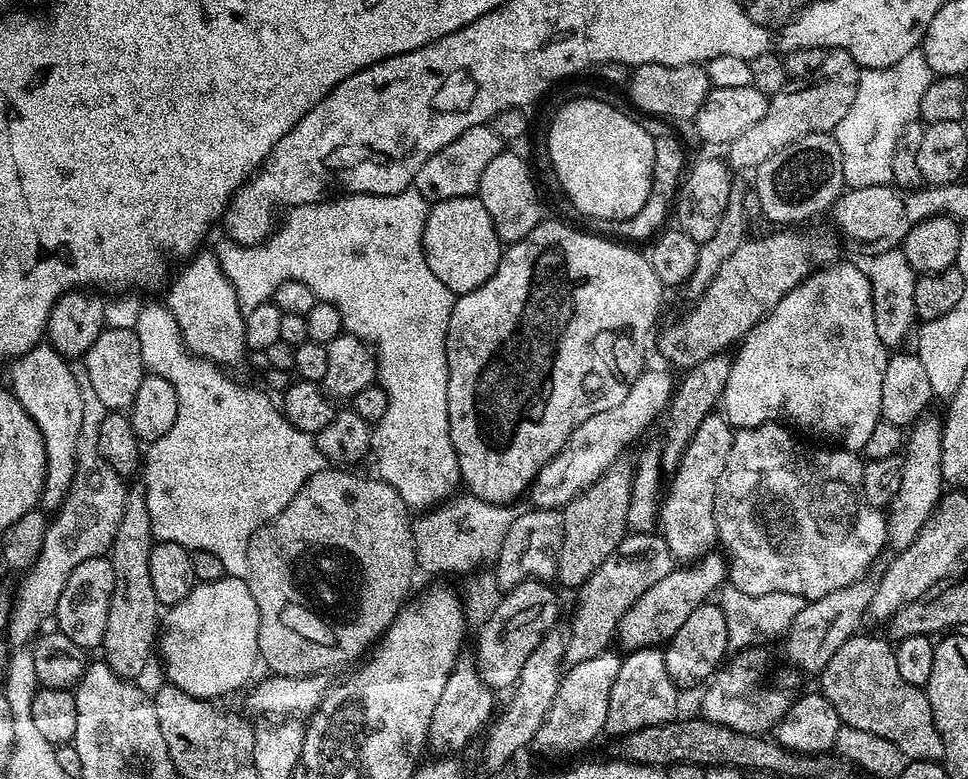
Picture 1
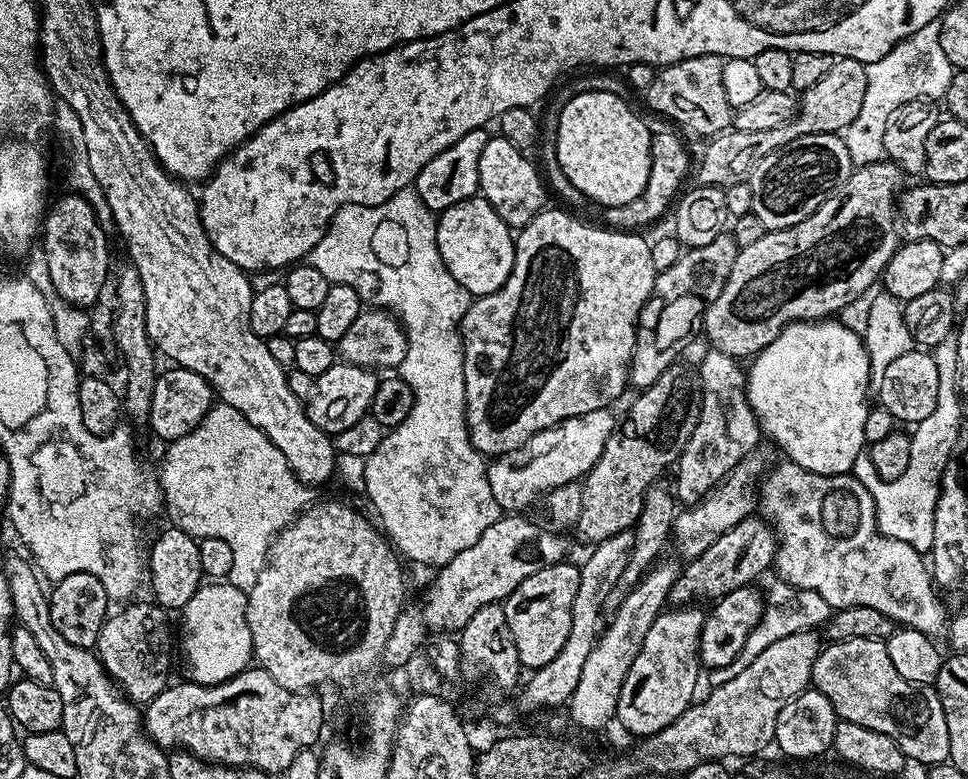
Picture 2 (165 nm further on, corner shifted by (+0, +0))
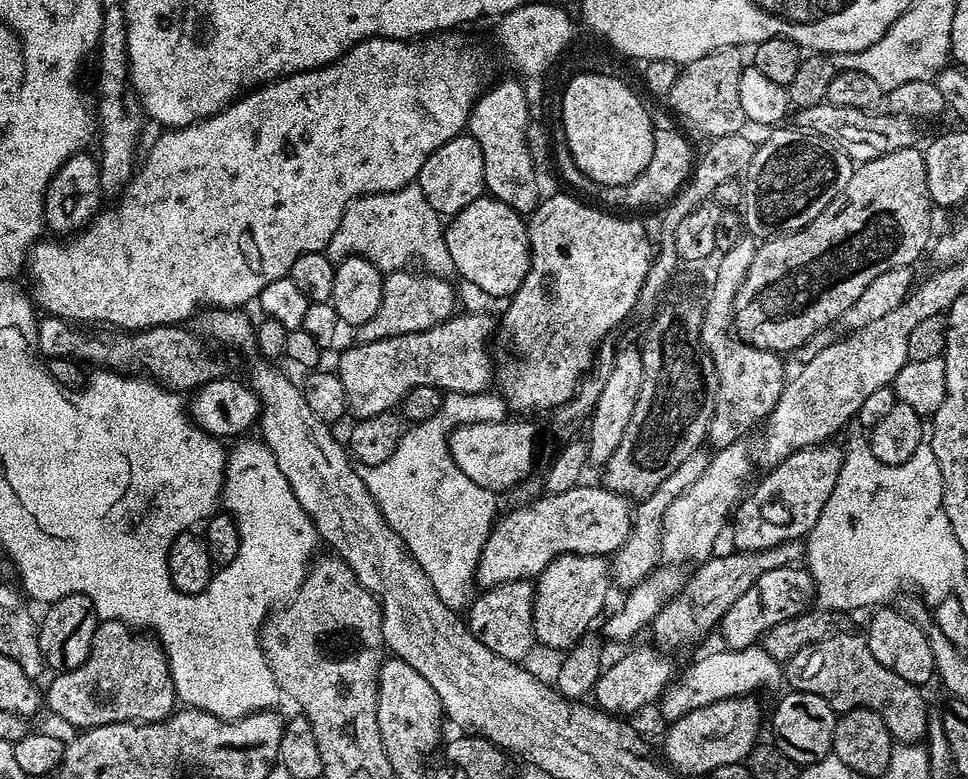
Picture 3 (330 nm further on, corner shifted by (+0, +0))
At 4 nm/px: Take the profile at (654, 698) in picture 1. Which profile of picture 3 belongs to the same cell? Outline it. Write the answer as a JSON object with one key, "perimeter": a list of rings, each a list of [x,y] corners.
{"perimeter":[[[791,540],[790,542],[782,542],[778,546],[770,546],[766,550],[758,550],[757,552],[741,552],[732,550],[729,556],[719,556],[713,554],[699,565],[700,568],[693,576],[689,575],[684,581],[683,588],[670,602],[666,602],[666,606],[662,608],[660,613],[653,618],[650,625],[650,633],[657,645],[663,646],[665,649],[673,650],[679,644],[684,644],[687,640],[700,640],[708,631],[715,629],[719,625],[720,619],[726,614],[726,610],[730,610],[730,606],[734,606],[734,602],[738,602],[738,598],[742,598],[742,594],[753,591],[758,582],[758,578],[762,578],[762,574],[766,574],[766,570],[778,570],[779,568],[790,568],[799,565],[805,559],[806,548],[800,540]]]}

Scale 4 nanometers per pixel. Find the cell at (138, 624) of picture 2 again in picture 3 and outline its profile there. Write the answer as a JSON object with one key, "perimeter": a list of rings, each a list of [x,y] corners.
{"perimeter":[[[100,620],[99,623],[97,623],[96,629],[94,630],[92,645],[90,646],[90,654],[86,658],[86,662],[82,662],[82,666],[78,666],[69,672],[61,672],[53,675],[51,678],[53,680],[49,682],[48,688],[46,684],[46,708],[49,708],[58,719],[65,720],[68,724],[73,724],[73,729],[76,730],[93,728],[94,726],[106,726],[107,724],[117,724],[118,722],[152,724],[156,720],[164,720],[167,716],[171,716],[178,704],[168,659],[164,657],[164,649],[160,647],[159,643],[157,643],[151,635],[141,634],[137,629],[129,628],[127,624],[123,624],[117,620]]]}

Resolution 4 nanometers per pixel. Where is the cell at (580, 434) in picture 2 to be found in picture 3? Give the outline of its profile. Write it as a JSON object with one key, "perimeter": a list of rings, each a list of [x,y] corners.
{"perimeter":[[[505,418],[502,422],[478,422],[477,424],[461,424],[448,435],[448,449],[462,474],[470,478],[470,482],[478,482],[486,490],[503,494],[507,488],[515,489],[521,482],[527,481],[528,471],[536,460],[536,428],[532,424],[519,424],[516,418]]]}

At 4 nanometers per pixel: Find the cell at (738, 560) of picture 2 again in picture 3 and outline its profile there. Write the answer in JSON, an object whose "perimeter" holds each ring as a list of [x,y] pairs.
{"perimeter":[[[825,442],[814,448],[803,448],[775,465],[756,489],[741,499],[730,524],[732,540],[741,552],[757,552],[782,542],[800,540],[815,529],[818,518],[834,494],[845,449],[836,442]]]}

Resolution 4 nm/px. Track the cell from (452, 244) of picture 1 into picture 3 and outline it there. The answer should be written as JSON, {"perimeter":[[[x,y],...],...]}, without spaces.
{"perimeter":[[[491,194],[478,197],[447,221],[444,237],[450,258],[454,258],[456,276],[469,280],[478,291],[511,298],[522,286],[530,262],[528,225],[525,217],[506,206],[506,202]]]}

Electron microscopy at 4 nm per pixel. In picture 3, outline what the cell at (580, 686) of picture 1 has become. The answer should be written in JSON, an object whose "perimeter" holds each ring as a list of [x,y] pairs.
{"perimeter":[[[745,441],[731,443],[730,446],[713,453],[702,478],[698,478],[698,482],[694,482],[690,490],[678,494],[674,502],[670,502],[660,540],[660,555],[665,561],[703,562],[713,555],[715,548],[712,547],[715,546],[720,531],[723,528],[725,531],[730,517],[735,513],[746,492],[746,488],[743,488],[744,479],[752,472],[752,460],[746,445]]]}

